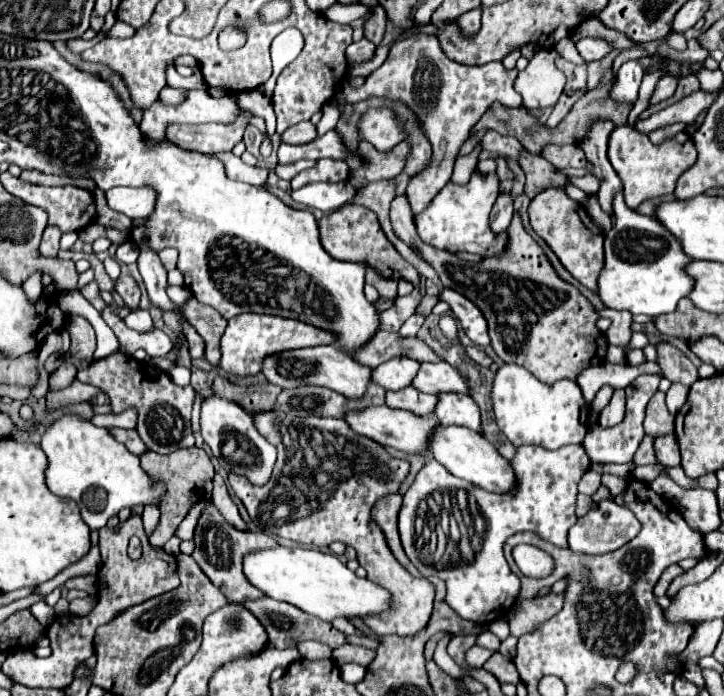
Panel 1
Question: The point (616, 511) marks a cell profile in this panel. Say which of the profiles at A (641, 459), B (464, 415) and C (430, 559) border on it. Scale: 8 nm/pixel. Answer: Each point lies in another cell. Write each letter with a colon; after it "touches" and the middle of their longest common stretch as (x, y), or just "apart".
A: apart
B: apart
C: touches (568, 532)

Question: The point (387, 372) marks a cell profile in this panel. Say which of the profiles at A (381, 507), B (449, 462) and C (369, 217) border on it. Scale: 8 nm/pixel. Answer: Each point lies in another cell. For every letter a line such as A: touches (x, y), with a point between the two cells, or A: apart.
A: apart
B: apart
C: apart

